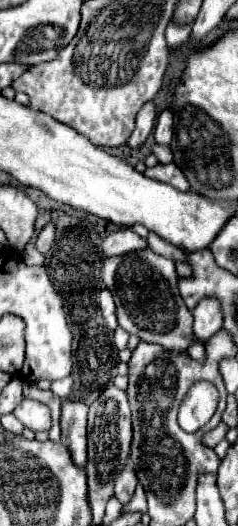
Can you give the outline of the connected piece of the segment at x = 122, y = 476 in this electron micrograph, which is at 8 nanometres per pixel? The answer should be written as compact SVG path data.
M125 466L125 468L119 472L117 480L115 480L115 496L117 496L117 500L119 500L121 504L129 502L129 498L133 496L135 486L137 486L137 476L135 476L135 472L133 472L131 466Z

